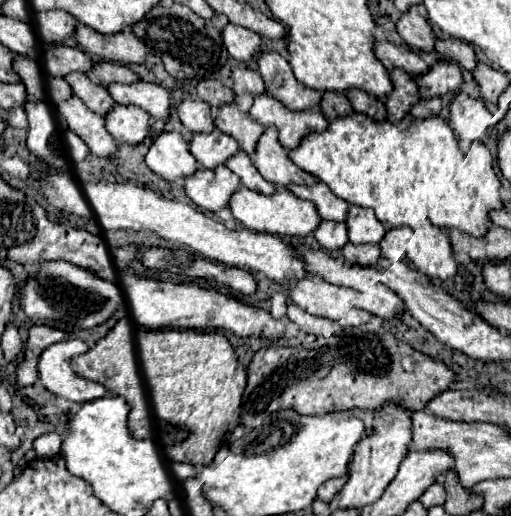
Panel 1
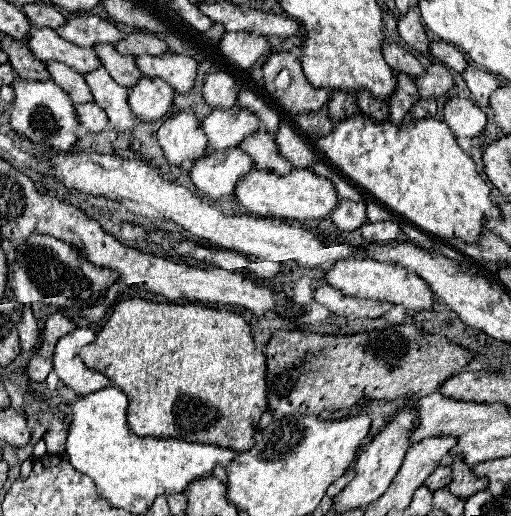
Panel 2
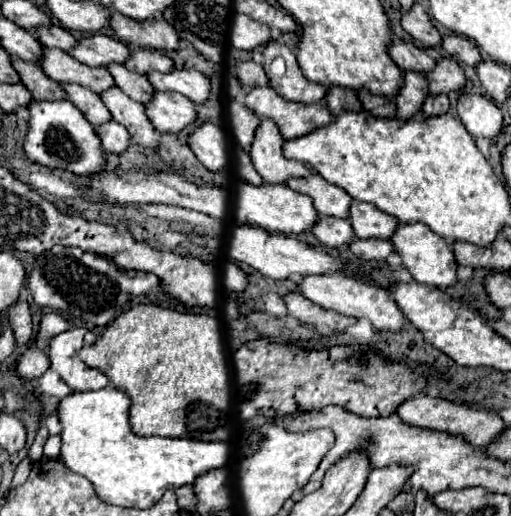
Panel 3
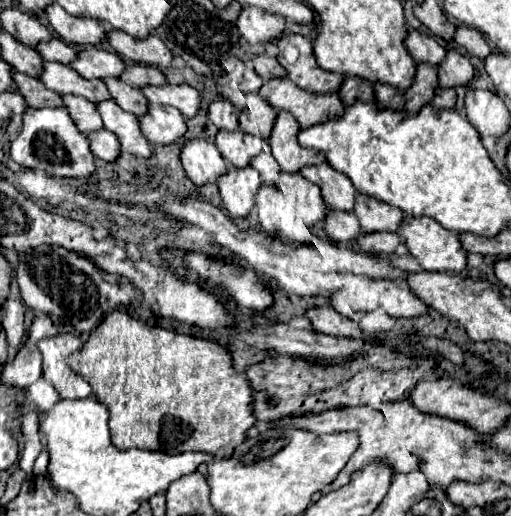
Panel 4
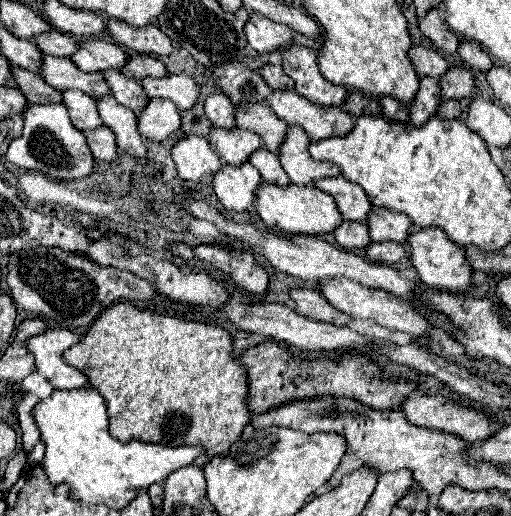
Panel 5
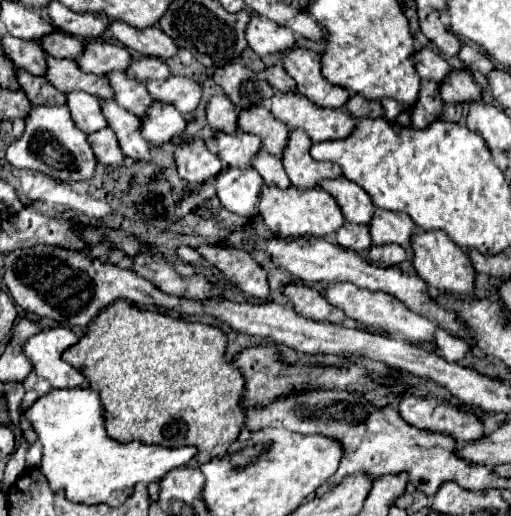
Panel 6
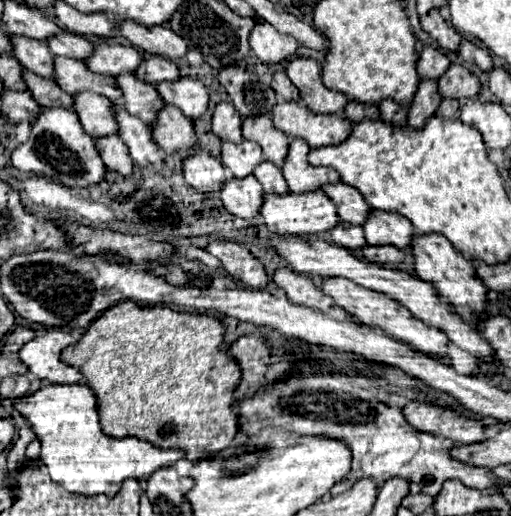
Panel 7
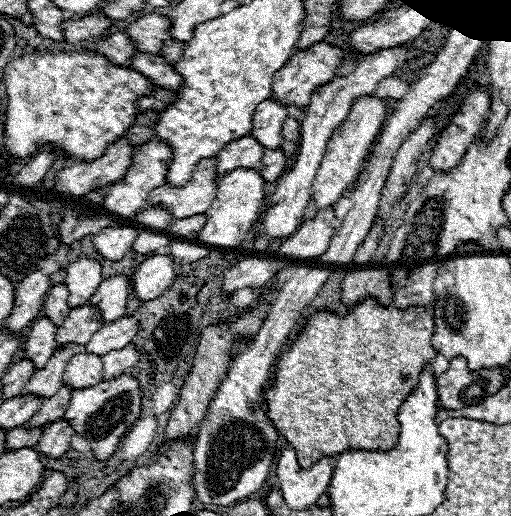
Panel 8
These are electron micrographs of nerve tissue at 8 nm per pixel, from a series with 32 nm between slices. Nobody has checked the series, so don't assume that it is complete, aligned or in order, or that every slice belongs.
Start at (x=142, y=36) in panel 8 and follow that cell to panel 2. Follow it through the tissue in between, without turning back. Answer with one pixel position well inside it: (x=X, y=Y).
(x=437, y=80)

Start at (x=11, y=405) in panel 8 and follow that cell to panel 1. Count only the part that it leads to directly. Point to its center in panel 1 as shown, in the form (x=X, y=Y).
(x=21, y=39)

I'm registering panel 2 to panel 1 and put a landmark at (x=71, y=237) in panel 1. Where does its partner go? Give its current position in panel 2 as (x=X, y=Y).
(x=59, y=212)

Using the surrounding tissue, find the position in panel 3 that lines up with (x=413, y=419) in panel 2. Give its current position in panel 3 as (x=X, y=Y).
(x=378, y=440)

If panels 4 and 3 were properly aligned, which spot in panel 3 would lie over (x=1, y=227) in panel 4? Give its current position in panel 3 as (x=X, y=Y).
(x=14, y=229)

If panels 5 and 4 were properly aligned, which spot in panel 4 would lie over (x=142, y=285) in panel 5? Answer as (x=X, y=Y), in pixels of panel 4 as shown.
(x=137, y=293)

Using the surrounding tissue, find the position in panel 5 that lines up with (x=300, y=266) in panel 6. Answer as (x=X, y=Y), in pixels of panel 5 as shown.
(x=300, y=266)

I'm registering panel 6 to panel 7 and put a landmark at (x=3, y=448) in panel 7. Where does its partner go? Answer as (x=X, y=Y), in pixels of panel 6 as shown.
(x=1, y=459)

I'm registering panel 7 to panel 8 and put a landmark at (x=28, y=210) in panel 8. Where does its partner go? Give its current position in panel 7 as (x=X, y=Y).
(x=240, y=39)

